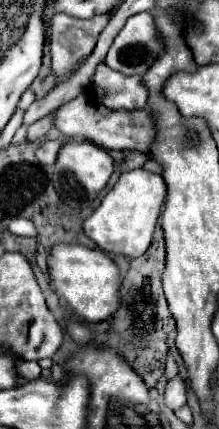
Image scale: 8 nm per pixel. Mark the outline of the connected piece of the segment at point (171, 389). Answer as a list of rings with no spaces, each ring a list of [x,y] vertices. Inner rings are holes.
[[[174,378],[166,384],[166,390],[164,390],[164,404],[176,412],[178,408],[182,408],[186,404],[186,384],[184,380],[180,378]]]

